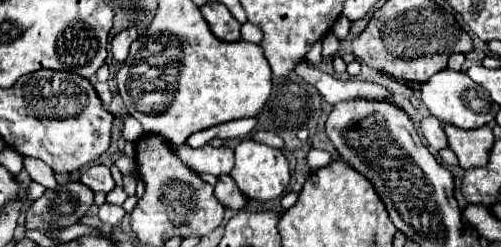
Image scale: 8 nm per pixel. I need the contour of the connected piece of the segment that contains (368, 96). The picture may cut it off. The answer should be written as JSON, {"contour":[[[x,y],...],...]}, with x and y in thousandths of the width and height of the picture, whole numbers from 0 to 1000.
{"contour":[[[597,251],[593,283],[589,283],[605,324],[613,324],[617,340],[625,340],[641,389],[649,397],[649,413],[657,421],[673,421],[685,405],[709,405],[709,397],[725,397],[725,405],[745,405],[745,413],[776,413],[788,421],[784,381],[741,332],[741,324],[721,324],[721,316],[669,316],[661,300],[645,300],[637,275],[617,267],[613,251]]]}

